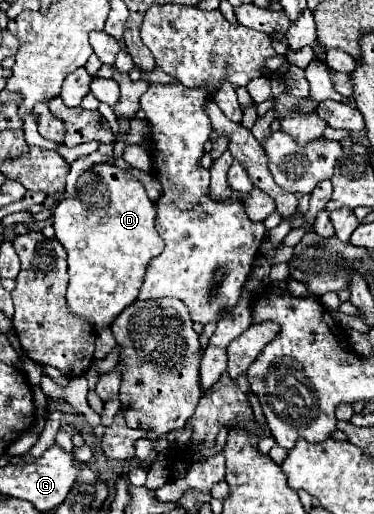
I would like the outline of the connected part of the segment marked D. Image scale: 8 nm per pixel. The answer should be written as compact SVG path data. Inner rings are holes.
M111 163L93 165L77 179L75 189L77 189L75 197L59 201L57 207L53 209L55 239L65 247L69 263L67 303L75 315L103 329L113 323L119 311L123 311L137 299L147 263L163 251L163 239L155 229L155 215L157 215L155 203L147 197L141 181L129 175L125 169L119 169Z

